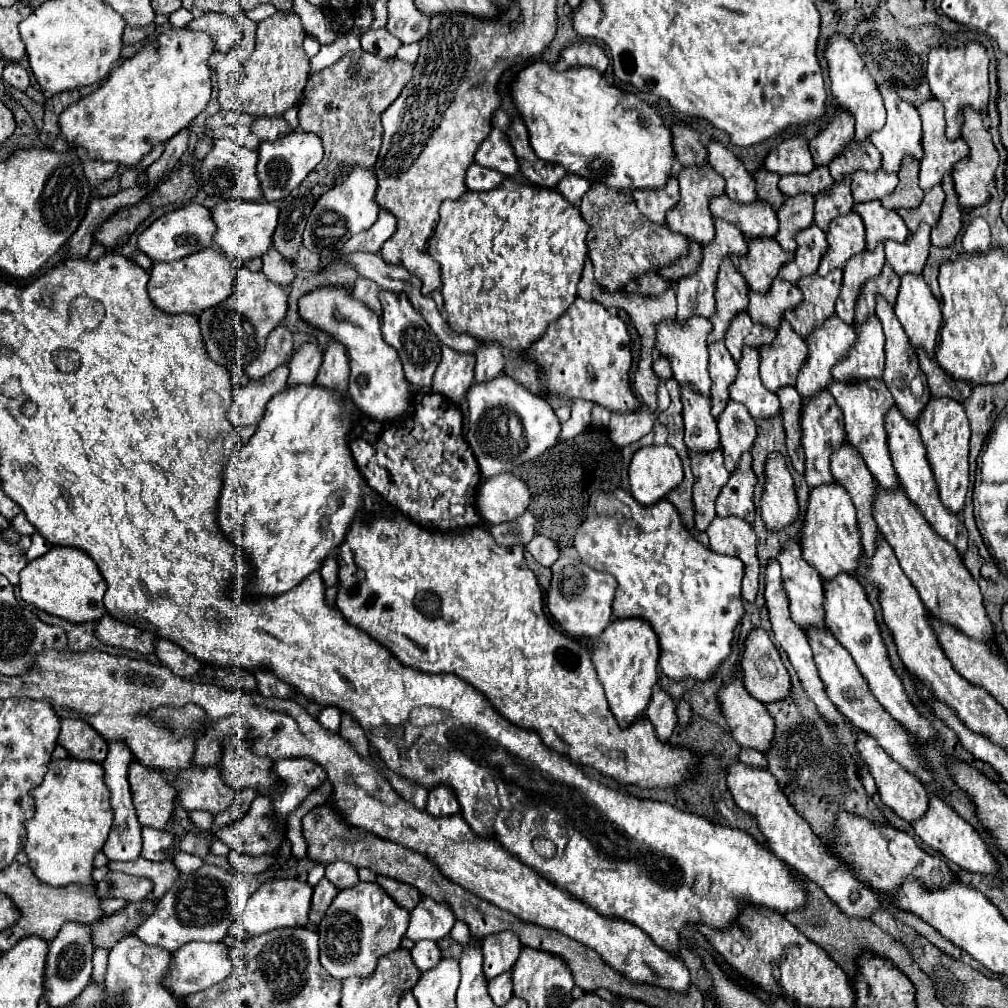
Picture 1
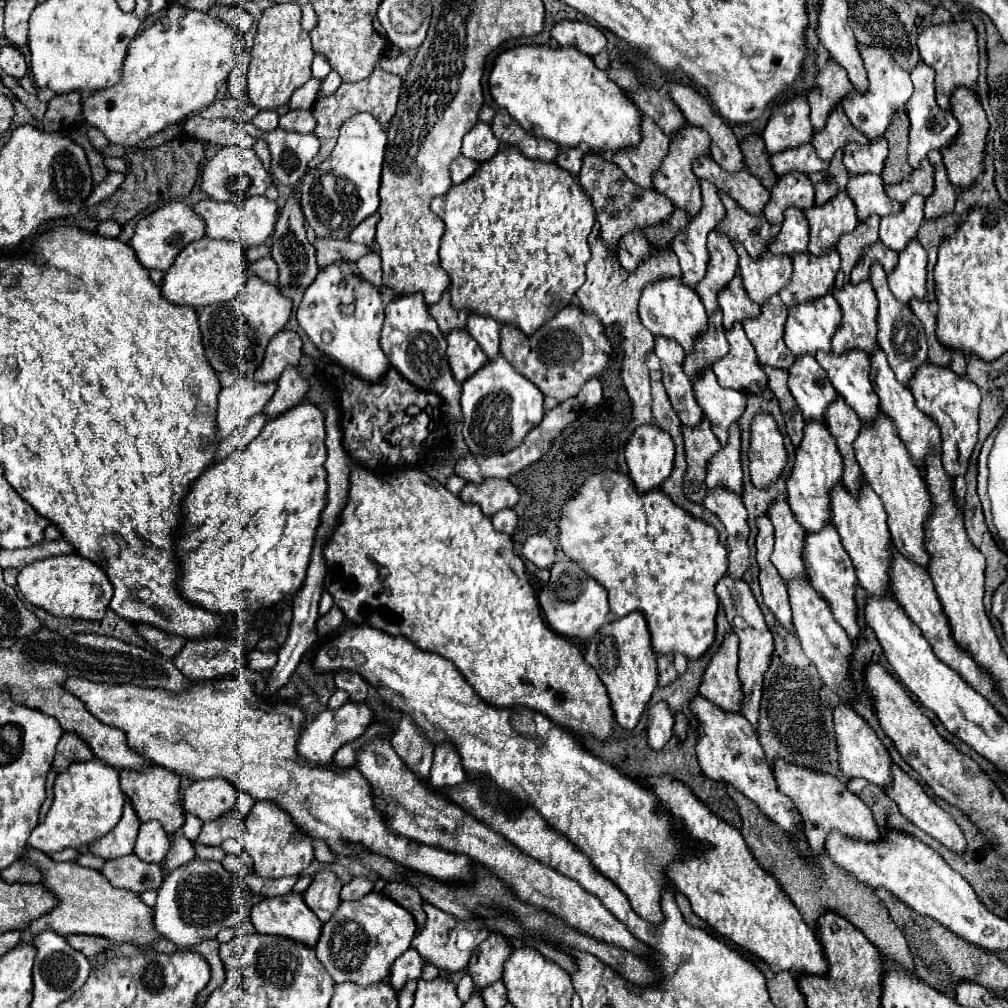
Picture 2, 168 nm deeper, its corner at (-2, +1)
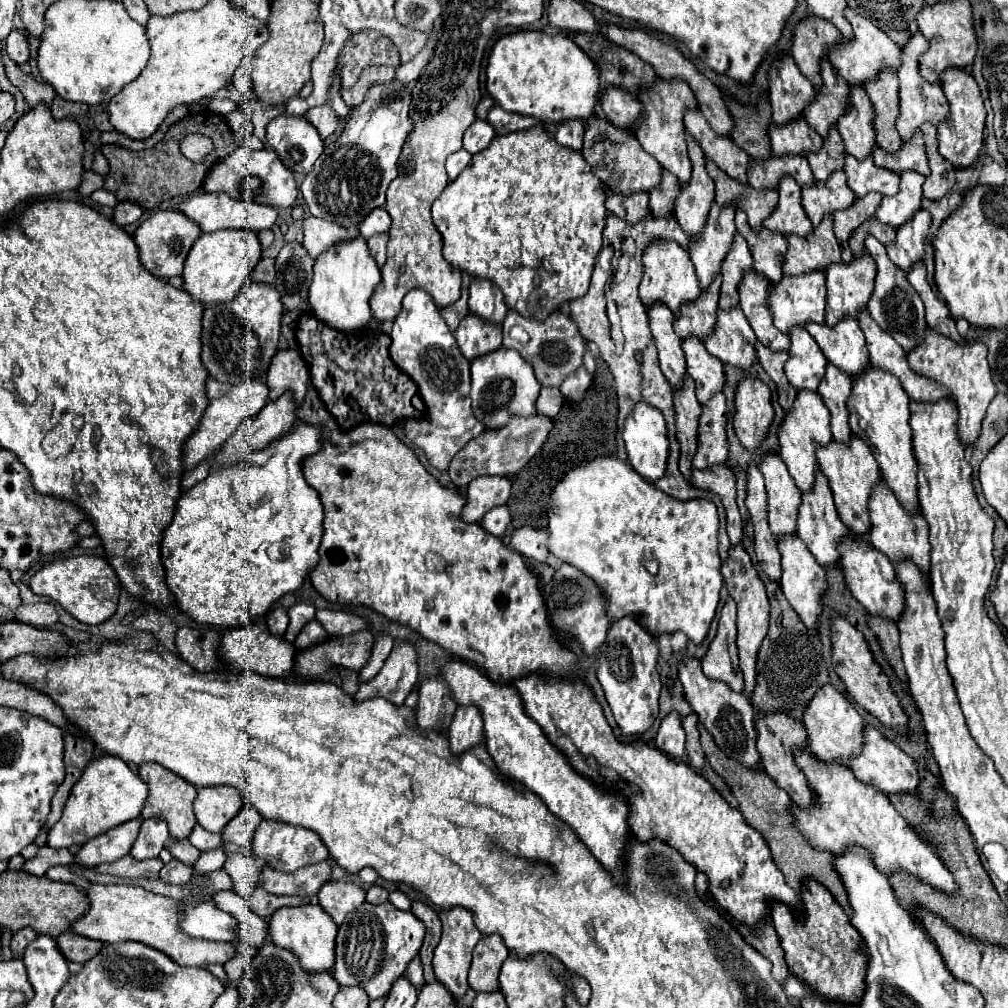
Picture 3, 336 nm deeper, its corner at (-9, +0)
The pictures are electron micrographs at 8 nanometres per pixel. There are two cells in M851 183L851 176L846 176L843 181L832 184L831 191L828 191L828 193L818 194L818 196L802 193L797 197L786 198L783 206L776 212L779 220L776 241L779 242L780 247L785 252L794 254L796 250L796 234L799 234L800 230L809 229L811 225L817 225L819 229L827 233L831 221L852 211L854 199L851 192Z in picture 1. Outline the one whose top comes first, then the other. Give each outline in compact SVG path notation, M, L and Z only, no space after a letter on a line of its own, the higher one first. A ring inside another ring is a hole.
M851 176L832 184L831 191L814 196L814 225L827 233L831 221L853 210L854 199L851 192Z
M802 193L797 197L786 198L776 212L779 230L776 241L787 253L795 253L796 234L814 225L814 196Z

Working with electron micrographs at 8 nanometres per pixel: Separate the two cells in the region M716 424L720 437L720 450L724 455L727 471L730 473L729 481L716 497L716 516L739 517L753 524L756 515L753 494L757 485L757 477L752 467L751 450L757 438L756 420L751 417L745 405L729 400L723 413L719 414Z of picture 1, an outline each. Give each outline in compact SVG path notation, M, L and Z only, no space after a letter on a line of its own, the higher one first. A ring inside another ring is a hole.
M729 400L716 420L720 437L720 450L729 473L734 473L739 458L752 450L757 438L756 420L745 405Z
M751 452L745 453L739 458L734 473L730 473L729 481L716 497L716 516L739 517L753 524L756 515L753 494L756 485Z

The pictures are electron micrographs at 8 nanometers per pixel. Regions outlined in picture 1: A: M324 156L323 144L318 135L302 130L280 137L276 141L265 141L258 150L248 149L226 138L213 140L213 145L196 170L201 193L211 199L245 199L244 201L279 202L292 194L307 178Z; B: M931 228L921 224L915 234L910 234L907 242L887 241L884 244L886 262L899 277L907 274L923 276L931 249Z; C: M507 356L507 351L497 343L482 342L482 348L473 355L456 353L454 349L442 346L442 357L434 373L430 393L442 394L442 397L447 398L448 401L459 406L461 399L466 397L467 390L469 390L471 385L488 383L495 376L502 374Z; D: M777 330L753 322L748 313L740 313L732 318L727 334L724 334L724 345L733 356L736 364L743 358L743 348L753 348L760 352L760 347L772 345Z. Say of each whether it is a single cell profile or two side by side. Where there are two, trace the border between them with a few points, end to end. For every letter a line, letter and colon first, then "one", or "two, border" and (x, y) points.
A: two, border (258, 150), (255, 176), (264, 199)
B: one
C: two, border (474, 354), (473, 369), (474, 383)
D: one

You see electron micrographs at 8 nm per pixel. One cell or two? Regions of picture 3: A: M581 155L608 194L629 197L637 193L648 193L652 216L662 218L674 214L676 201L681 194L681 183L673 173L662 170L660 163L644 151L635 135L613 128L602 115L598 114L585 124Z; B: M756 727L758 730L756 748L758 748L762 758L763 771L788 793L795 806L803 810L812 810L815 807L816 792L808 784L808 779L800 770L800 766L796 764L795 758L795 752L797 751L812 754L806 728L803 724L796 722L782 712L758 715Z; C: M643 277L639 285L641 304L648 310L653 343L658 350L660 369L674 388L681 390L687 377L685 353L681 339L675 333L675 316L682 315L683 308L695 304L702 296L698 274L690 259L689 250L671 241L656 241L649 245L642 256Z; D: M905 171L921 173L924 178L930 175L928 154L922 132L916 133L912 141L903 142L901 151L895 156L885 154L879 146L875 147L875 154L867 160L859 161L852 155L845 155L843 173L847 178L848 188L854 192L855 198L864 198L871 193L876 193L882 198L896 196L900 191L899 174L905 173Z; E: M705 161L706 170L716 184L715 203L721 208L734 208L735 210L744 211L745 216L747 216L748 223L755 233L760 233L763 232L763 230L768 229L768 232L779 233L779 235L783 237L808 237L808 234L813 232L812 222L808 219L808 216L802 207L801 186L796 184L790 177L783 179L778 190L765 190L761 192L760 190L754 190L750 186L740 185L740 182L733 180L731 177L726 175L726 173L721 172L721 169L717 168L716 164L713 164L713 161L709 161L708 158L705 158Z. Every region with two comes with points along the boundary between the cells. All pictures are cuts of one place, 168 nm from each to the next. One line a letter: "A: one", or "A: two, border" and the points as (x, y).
A: two, border (663, 170), (662, 180), (649, 194)
B: one
C: two, border (648, 311), (657, 303), (660, 303), (675, 315)
D: two, border (872, 157), (873, 163), (877, 167), (885, 168), (898, 174)
E: two, border (777, 190), (777, 204), (764, 222), (765, 228)

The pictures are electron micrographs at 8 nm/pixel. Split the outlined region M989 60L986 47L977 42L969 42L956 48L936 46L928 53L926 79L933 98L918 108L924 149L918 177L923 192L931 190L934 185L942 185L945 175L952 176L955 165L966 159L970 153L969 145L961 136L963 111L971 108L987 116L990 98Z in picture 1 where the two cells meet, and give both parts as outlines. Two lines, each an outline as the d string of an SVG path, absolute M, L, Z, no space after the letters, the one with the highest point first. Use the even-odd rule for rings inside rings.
M969 42L956 48L936 46L928 53L926 79L933 98L943 104L947 139L957 141L962 138L964 109L971 108L987 116L990 98L989 60L986 47L977 42Z
M932 98L931 101L924 102L924 105L918 108L918 112L923 128L922 145L924 149L924 157L920 161L918 177L920 189L926 192L931 190L934 185L942 185L945 175L952 176L955 165L966 159L970 153L970 148L962 138L957 139L957 141L947 139L944 107L937 99Z

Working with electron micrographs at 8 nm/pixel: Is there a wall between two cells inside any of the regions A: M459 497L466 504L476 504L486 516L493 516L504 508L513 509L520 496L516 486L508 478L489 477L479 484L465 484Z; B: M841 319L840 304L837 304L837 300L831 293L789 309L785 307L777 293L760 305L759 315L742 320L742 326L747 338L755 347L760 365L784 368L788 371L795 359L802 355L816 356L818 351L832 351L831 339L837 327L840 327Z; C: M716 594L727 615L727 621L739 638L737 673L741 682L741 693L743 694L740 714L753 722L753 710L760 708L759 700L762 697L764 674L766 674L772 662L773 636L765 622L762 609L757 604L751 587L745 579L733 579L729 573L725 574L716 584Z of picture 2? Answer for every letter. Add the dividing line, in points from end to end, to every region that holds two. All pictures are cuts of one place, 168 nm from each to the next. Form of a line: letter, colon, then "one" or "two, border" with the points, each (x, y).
A: one
B: two, border (788, 309), (784, 320), (782, 340), (796, 358)
C: one

